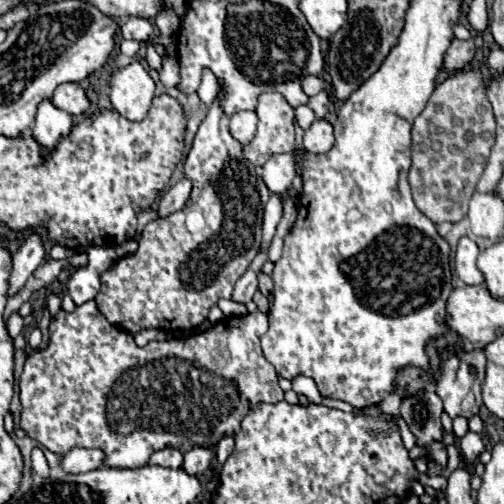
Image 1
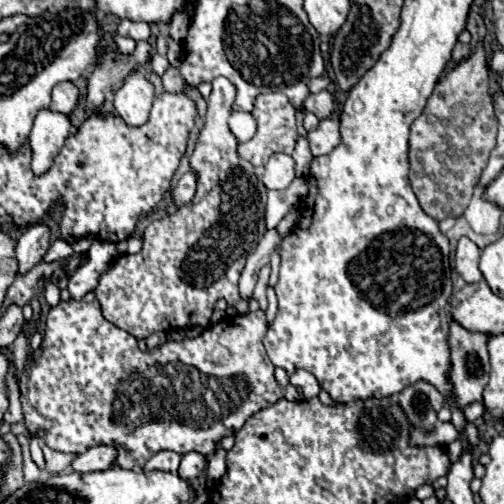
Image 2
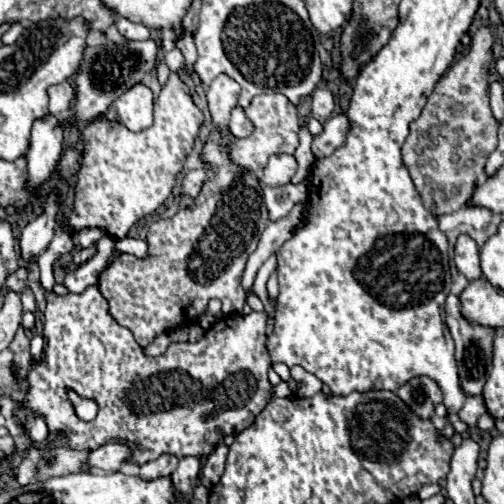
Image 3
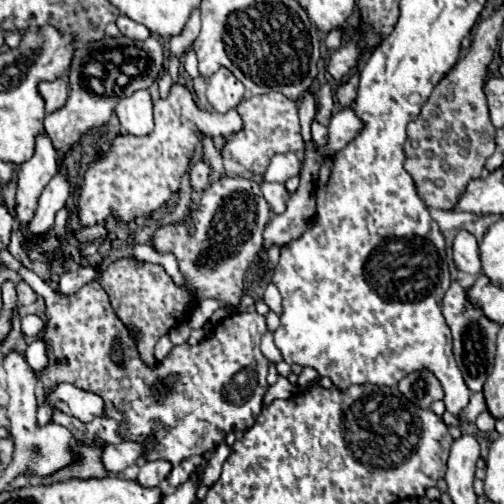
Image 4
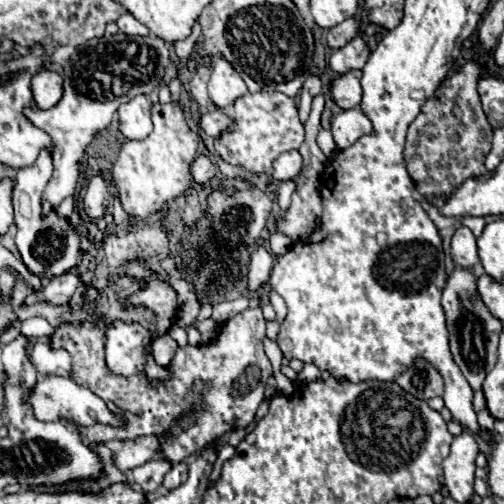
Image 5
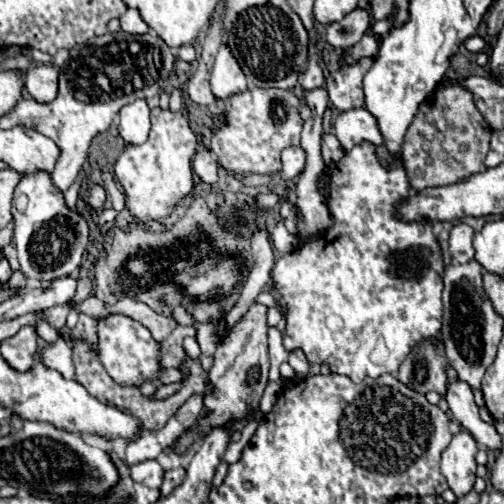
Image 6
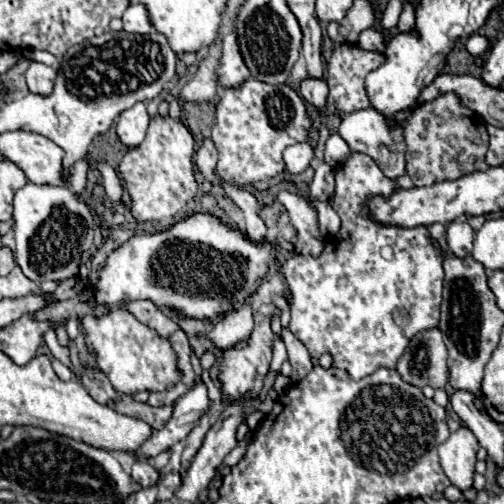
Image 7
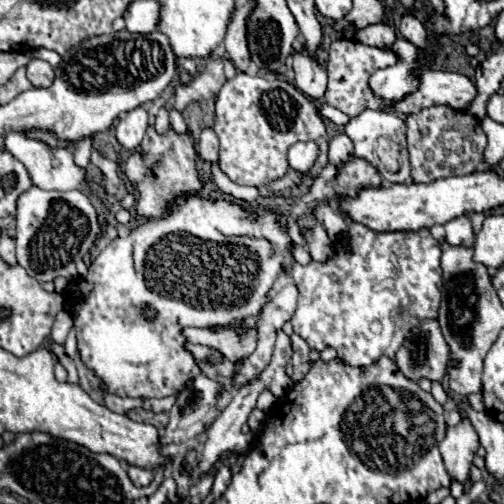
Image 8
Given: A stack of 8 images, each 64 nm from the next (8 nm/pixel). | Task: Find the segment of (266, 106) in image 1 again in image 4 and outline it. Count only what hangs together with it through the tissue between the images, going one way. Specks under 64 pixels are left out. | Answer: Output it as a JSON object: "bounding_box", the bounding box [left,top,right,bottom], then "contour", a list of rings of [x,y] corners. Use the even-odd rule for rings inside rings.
{"bounding_box":[222,92,304,176],"contour":[[[280,92],[246,98],[236,106],[236,110],[244,122],[244,128],[232,134],[222,144],[222,156],[226,160],[234,160],[242,164],[246,170],[262,176],[274,154],[298,152],[304,148],[304,140],[300,134],[300,122],[298,122],[298,108],[292,100],[288,100],[286,96],[280,96]]]}

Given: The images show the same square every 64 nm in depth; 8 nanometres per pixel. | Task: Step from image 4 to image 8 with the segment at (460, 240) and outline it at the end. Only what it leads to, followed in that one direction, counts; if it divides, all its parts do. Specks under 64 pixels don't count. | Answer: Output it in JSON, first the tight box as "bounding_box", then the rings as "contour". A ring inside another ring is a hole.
{"bounding_box":[444,216,474,246],"contour":[[[458,216],[444,224],[446,228],[446,242],[452,246],[472,246],[474,244],[474,232],[468,216]]]}

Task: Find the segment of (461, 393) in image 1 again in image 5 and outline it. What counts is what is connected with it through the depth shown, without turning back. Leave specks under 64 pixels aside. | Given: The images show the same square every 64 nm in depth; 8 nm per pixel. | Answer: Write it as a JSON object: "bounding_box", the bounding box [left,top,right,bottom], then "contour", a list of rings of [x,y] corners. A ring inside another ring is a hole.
{"bounding_box":[442,266,502,390],"contour":[[[456,266],[454,272],[448,276],[446,288],[442,292],[442,308],[446,312],[446,330],[450,336],[452,358],[462,370],[472,390],[482,390],[482,382],[488,368],[494,368],[496,364],[496,356],[498,356],[496,348],[498,348],[498,336],[502,332],[502,322],[494,318],[486,308],[486,304],[482,302],[472,268]]]}

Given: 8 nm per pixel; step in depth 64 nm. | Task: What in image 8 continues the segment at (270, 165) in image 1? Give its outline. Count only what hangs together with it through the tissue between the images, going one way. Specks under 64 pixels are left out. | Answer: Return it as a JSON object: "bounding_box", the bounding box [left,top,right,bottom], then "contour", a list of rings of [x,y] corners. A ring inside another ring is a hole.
{"bounding_box":[288,142,320,172],"contour":[[[296,142],[288,150],[288,162],[294,170],[308,172],[314,166],[318,154],[320,154],[320,150],[318,150],[316,142]]]}

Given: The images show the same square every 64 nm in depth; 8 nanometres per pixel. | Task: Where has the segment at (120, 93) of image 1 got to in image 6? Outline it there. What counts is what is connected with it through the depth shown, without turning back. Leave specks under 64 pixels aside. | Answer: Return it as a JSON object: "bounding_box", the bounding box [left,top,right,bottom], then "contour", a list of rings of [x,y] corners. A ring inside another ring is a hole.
{"bounding_box":[118,100,150,144],"contour":[[[136,100],[120,110],[118,132],[126,144],[142,144],[150,132],[150,108],[146,100]]]}

